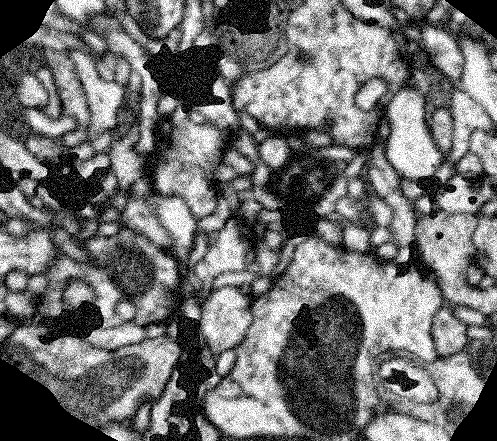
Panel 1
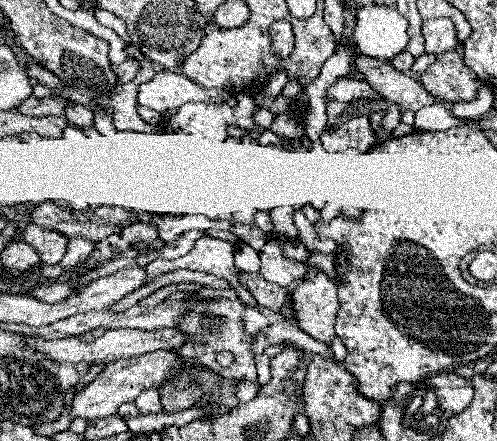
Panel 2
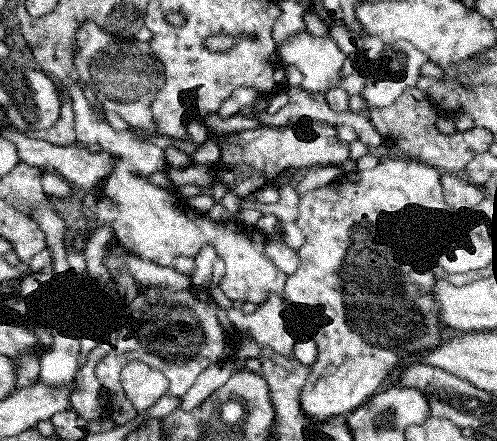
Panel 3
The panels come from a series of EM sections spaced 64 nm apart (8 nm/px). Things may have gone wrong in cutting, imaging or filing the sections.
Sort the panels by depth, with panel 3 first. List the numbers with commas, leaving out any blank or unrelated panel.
3, 1, 2

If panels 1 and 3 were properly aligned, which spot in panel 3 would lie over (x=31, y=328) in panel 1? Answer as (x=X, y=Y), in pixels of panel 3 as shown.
(x=127, y=437)

